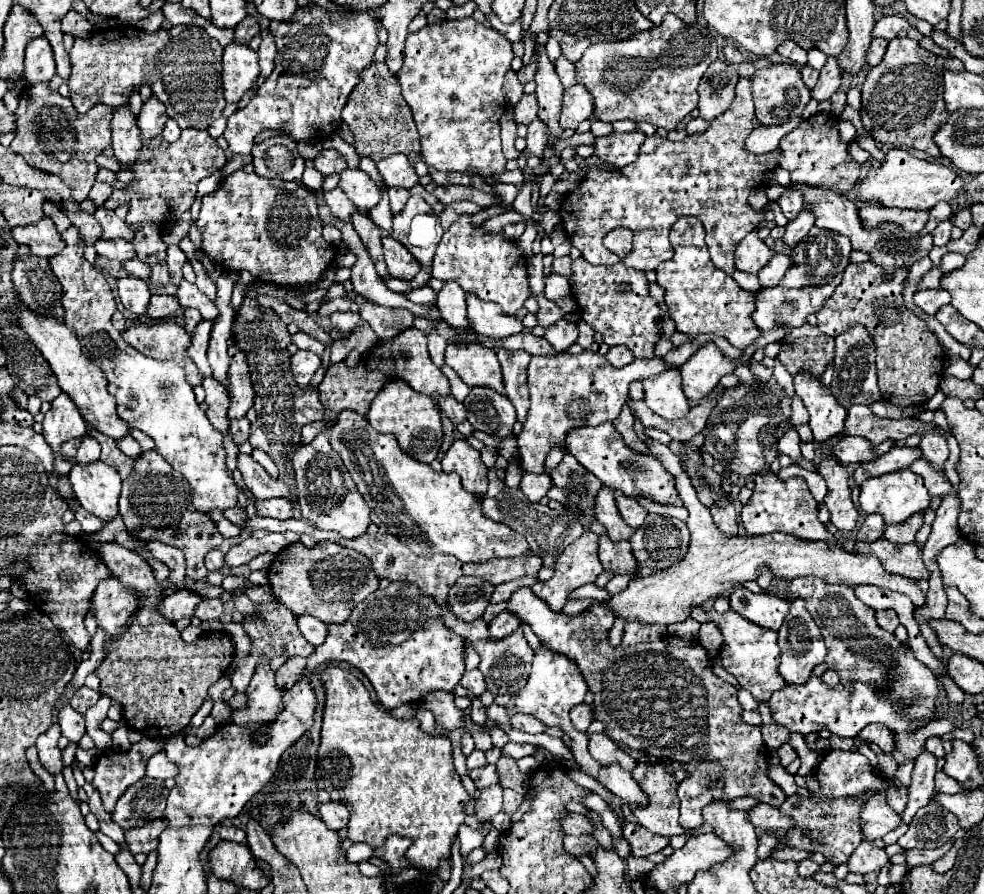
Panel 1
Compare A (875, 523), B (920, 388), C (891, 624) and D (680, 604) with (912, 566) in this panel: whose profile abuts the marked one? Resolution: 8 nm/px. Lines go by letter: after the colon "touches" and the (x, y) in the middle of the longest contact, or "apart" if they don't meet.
A: touches (868, 542)
B: apart
C: apart
D: touches (885, 569)

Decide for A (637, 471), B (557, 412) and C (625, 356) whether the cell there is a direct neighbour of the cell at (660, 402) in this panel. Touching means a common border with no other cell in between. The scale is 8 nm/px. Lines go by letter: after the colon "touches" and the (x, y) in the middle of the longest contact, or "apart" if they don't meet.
A: apart
B: touches (655, 374)
C: apart

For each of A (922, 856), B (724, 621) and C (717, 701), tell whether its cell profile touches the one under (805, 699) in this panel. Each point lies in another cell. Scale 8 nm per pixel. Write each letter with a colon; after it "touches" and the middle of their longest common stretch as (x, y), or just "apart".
A: apart
B: touches (776, 691)
C: apart

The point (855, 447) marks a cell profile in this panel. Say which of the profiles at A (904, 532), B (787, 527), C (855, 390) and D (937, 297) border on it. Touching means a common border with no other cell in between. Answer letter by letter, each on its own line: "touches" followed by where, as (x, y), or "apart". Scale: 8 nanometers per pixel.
A: apart
B: apart
C: apart
D: apart

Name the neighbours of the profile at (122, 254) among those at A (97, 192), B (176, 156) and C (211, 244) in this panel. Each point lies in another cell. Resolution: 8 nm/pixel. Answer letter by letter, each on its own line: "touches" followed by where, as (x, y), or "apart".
A: apart
B: touches (133, 247)
C: apart

